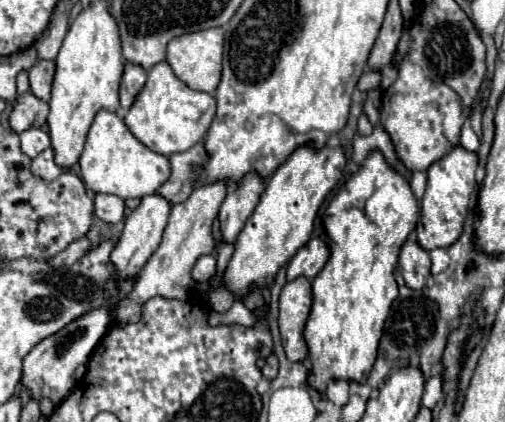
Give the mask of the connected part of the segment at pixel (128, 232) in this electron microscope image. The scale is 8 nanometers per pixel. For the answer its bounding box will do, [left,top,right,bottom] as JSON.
[111,192,171,276]

